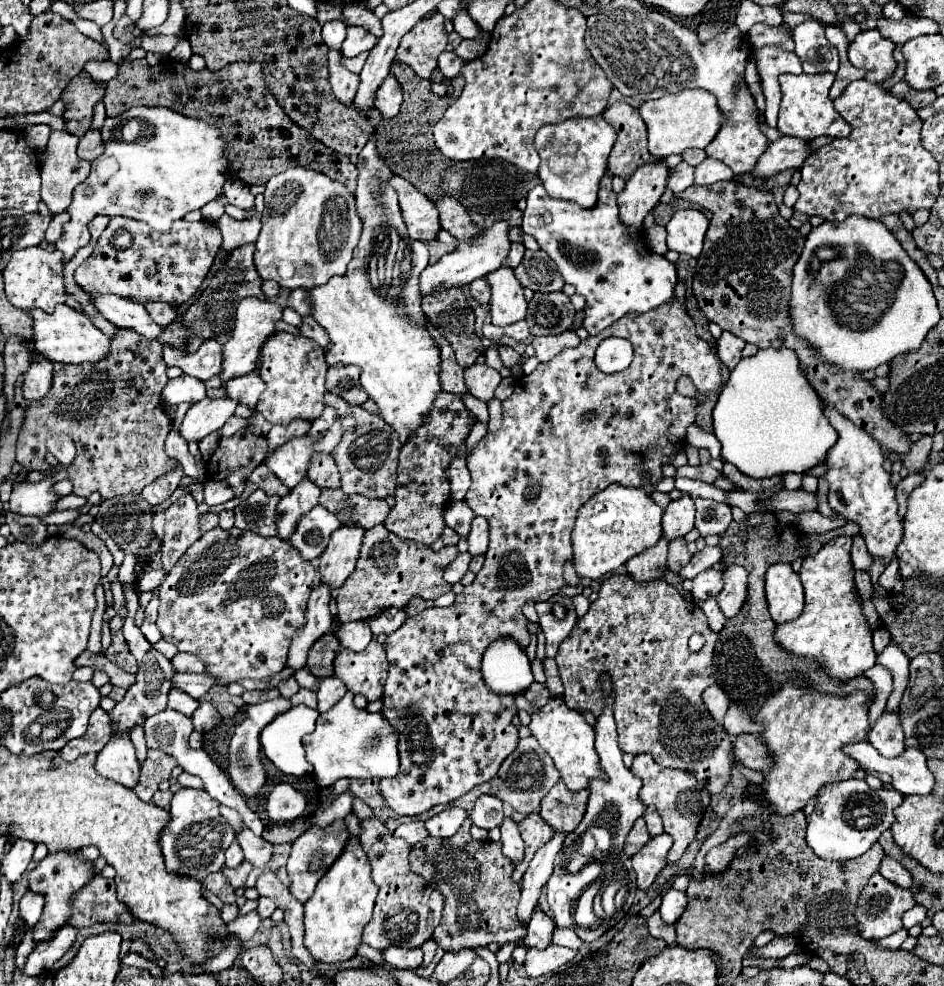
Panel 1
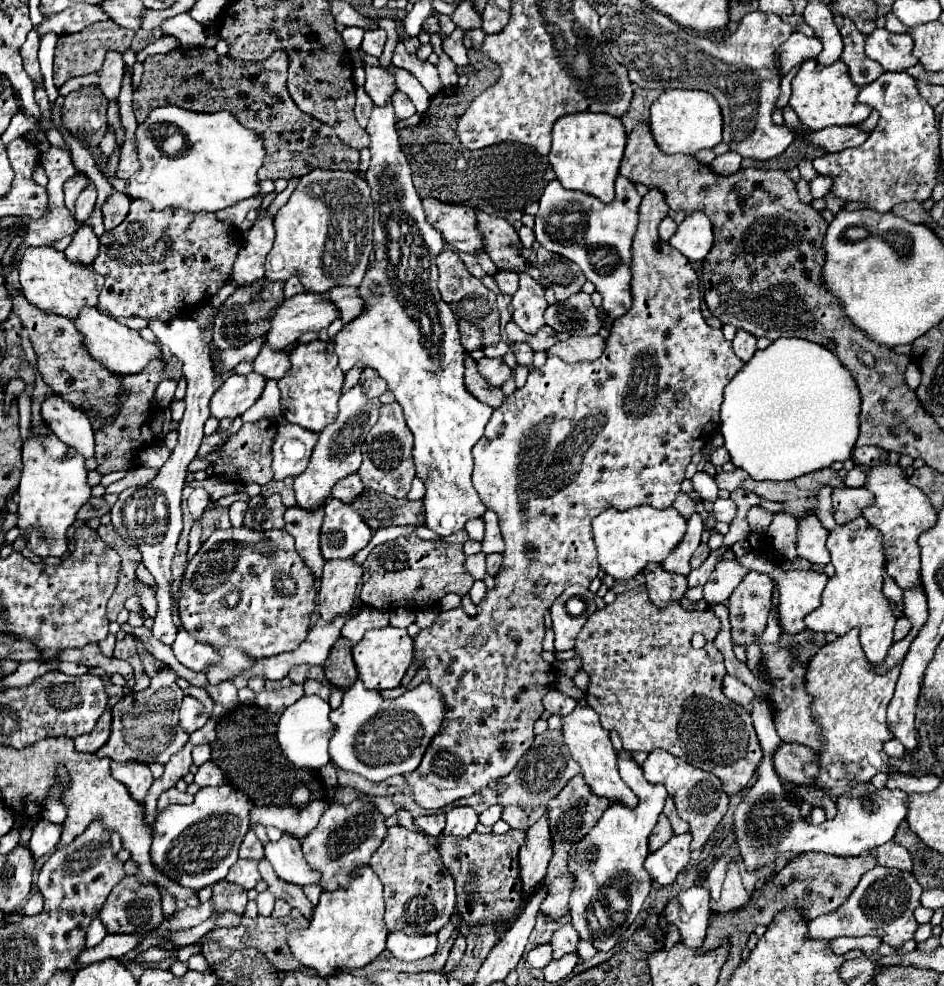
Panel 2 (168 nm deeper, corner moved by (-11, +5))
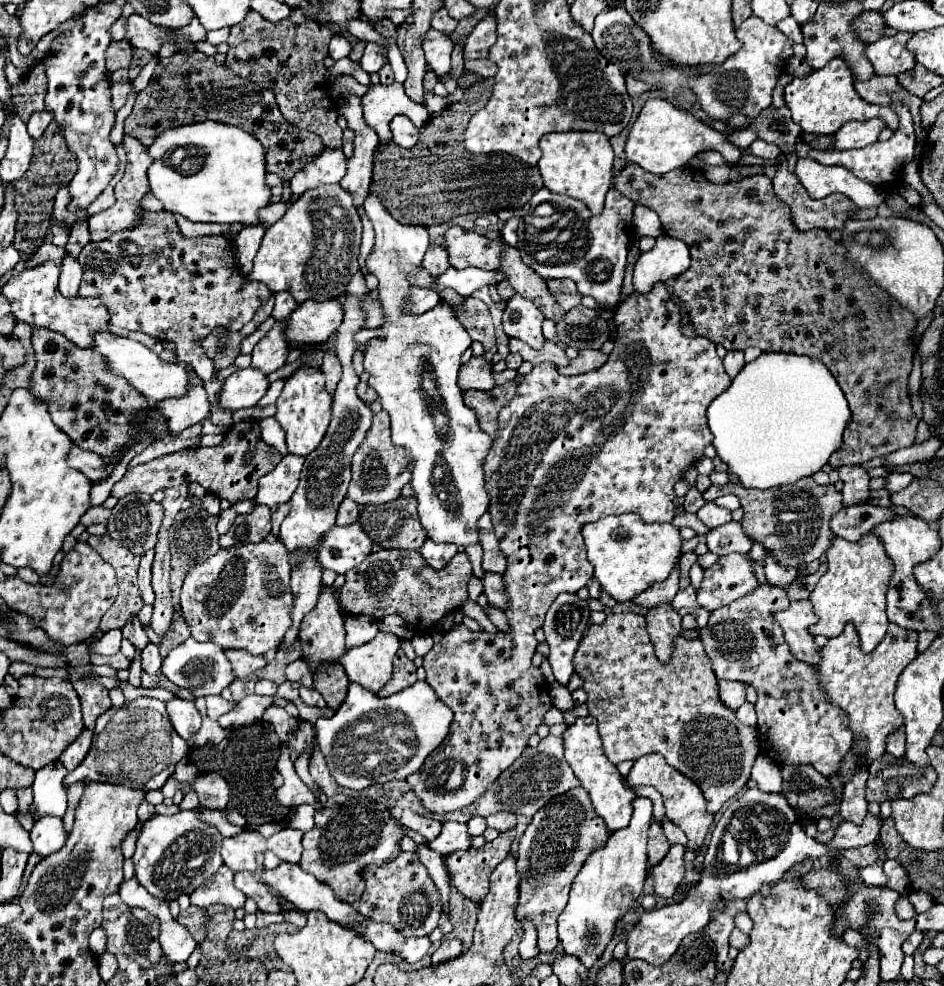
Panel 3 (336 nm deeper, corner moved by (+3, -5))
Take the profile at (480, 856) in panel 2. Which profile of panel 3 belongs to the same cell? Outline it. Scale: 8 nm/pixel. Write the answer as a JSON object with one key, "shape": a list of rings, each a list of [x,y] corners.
{"shape":[[[508,830],[502,832],[494,842],[488,842],[478,850],[460,850],[444,858],[452,884],[458,888],[460,894],[474,902],[480,902],[480,898],[488,894],[490,874],[508,856],[514,836],[516,830]]]}

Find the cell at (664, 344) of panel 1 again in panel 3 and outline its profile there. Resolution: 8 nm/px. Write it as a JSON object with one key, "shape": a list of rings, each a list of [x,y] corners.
{"shape":[[[664,284],[654,286],[654,290],[650,290],[648,294],[632,294],[630,298],[626,298],[624,302],[620,302],[616,306],[616,316],[614,316],[614,324],[616,324],[616,340],[614,340],[614,350],[608,358],[608,362],[604,364],[602,370],[594,370],[592,374],[584,374],[584,376],[576,376],[576,378],[568,378],[558,374],[556,366],[552,362],[542,362],[536,364],[530,374],[520,378],[520,386],[516,392],[516,398],[504,406],[504,410],[500,412],[500,434],[492,444],[492,452],[488,454],[486,462],[484,462],[484,472],[486,472],[486,486],[488,492],[492,494],[492,502],[490,502],[490,516],[494,522],[494,532],[500,540],[500,550],[506,554],[508,558],[508,570],[504,572],[504,584],[506,584],[506,594],[510,596],[512,604],[506,610],[508,622],[512,626],[512,632],[498,632],[498,634],[488,634],[488,632],[472,632],[468,628],[452,628],[450,632],[444,634],[442,642],[436,644],[432,648],[432,652],[428,652],[424,656],[424,668],[426,668],[426,682],[436,690],[436,694],[440,696],[440,700],[444,704],[448,704],[454,710],[454,720],[452,720],[452,730],[448,734],[448,738],[442,742],[440,750],[434,750],[428,756],[428,762],[424,762],[424,766],[412,774],[408,778],[408,784],[412,786],[412,790],[418,794],[418,798],[422,800],[422,804],[434,812],[454,812],[454,810],[462,810],[468,804],[472,804],[476,798],[480,798],[480,794],[500,776],[500,772],[504,772],[528,746],[528,738],[532,734],[536,734],[538,726],[544,722],[544,714],[552,708],[552,700],[546,692],[548,684],[542,676],[540,668],[532,666],[532,656],[536,652],[536,638],[534,632],[538,628],[542,628],[544,624],[544,616],[548,612],[548,608],[552,606],[552,602],[556,600],[556,596],[560,592],[578,592],[590,578],[592,578],[592,566],[586,558],[586,546],[584,546],[584,538],[582,538],[582,528],[584,524],[596,522],[602,516],[608,514],[624,514],[624,512],[634,512],[638,514],[644,522],[654,524],[654,522],[672,522],[674,518],[674,504],[672,500],[676,498],[674,494],[674,484],[682,478],[682,472],[690,466],[694,466],[702,454],[704,448],[708,444],[712,444],[712,432],[708,430],[708,422],[706,422],[706,408],[710,406],[710,402],[722,394],[728,386],[730,386],[730,378],[724,372],[722,360],[716,354],[716,344],[710,342],[706,337],[688,337],[682,334],[682,314],[680,314],[680,306],[676,302],[670,302],[670,294],[666,290]]]}

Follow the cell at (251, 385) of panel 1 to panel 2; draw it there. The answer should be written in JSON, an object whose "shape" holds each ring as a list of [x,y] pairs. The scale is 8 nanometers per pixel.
{"shape":[[[262,348],[260,354],[254,358],[254,370],[256,374],[264,376],[266,380],[280,380],[286,374],[286,368],[290,368],[290,360],[286,352],[270,352],[270,348]]]}

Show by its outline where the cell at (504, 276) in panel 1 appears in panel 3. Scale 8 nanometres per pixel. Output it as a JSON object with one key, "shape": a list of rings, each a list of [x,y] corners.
{"shape":[[[516,294],[508,300],[504,308],[502,324],[504,324],[504,332],[510,338],[518,338],[528,346],[532,346],[534,350],[540,350],[546,342],[542,334],[542,320],[544,316],[536,308],[536,304]]]}

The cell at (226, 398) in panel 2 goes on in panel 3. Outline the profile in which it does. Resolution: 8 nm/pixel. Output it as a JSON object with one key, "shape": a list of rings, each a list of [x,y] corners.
{"shape":[[[256,368],[236,370],[230,378],[226,378],[224,392],[220,394],[220,406],[228,410],[252,408],[270,388],[270,380],[264,372]]]}

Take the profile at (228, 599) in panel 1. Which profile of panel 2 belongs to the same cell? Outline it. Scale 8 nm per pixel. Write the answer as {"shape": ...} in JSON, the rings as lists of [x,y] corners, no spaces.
{"shape":[[[246,526],[242,528],[228,528],[228,530],[214,530],[212,536],[202,544],[202,548],[194,554],[194,558],[188,562],[186,566],[186,572],[184,572],[184,578],[182,578],[182,584],[180,584],[180,598],[178,598],[178,614],[180,614],[180,620],[182,620],[182,628],[190,632],[192,638],[204,642],[204,644],[210,644],[210,646],[236,646],[240,648],[244,654],[248,654],[250,658],[270,658],[270,656],[278,656],[278,654],[284,654],[284,652],[292,652],[296,650],[302,640],[306,638],[306,632],[310,628],[310,616],[316,608],[316,578],[312,574],[312,570],[306,566],[306,562],[300,558],[300,554],[296,552],[294,548],[294,538],[286,532],[286,530],[266,530],[266,532],[256,532],[256,530],[250,530]]]}

